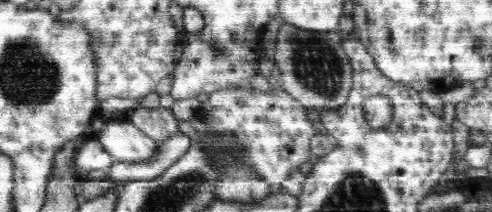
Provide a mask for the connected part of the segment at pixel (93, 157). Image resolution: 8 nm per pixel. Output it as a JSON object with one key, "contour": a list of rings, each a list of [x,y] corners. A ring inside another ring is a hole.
{"contour":[[[85,139],[78,149],[74,164],[82,176],[102,175],[114,163],[113,156],[101,146],[98,140],[87,142]]]}

